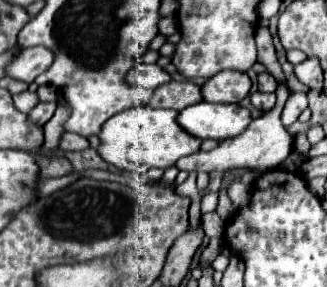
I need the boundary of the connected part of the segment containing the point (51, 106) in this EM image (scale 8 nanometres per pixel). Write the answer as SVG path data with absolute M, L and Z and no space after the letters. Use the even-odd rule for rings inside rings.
M40 102L28 116L32 122L38 122L42 126L44 122L48 122L52 118L54 110L56 110L56 102Z

